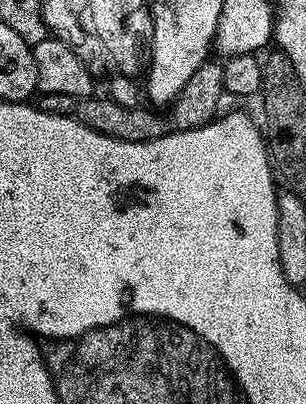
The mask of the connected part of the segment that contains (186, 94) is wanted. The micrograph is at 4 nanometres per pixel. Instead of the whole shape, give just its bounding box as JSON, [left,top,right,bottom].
[36,60,224,142]

